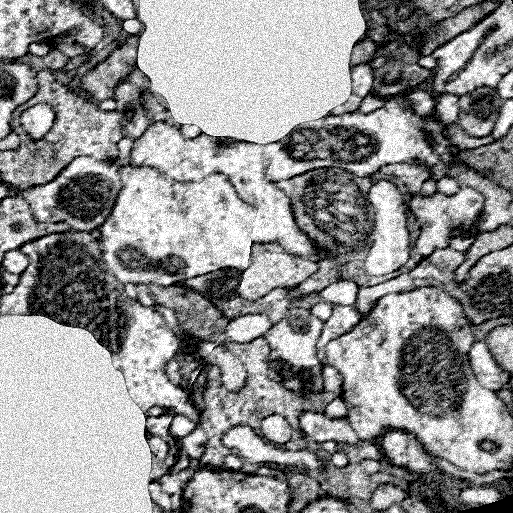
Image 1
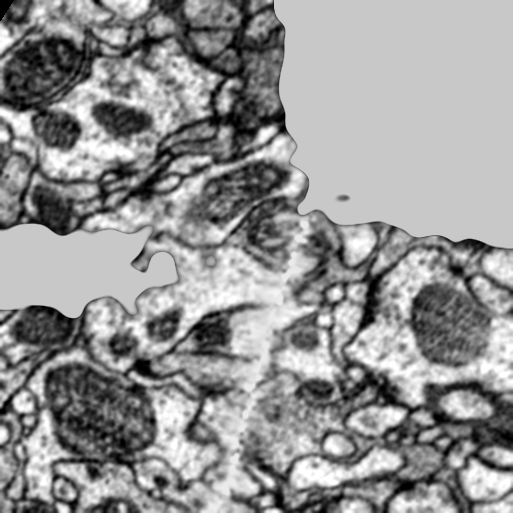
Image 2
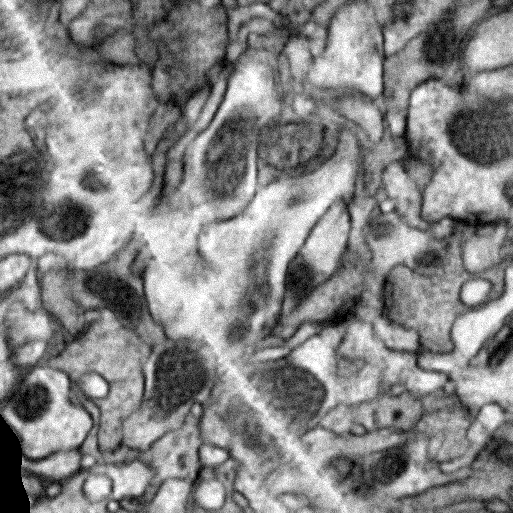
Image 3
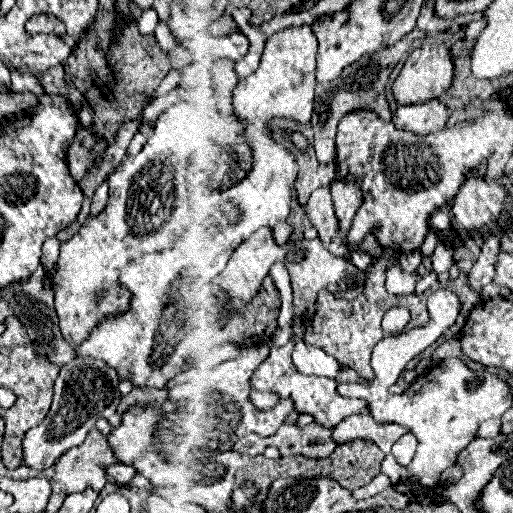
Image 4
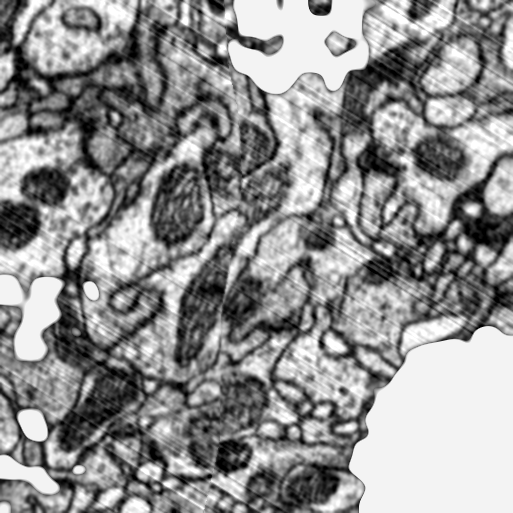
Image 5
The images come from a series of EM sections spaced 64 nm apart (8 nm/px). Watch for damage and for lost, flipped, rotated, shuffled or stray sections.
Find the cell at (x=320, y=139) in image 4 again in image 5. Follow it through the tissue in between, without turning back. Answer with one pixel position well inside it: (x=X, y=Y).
(x=392, y=77)

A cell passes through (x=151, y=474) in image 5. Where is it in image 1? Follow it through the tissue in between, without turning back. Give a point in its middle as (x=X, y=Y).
(x=15, y=263)

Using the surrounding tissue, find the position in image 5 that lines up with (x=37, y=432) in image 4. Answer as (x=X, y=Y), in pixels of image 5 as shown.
(x=62, y=430)

